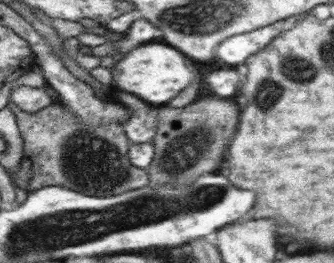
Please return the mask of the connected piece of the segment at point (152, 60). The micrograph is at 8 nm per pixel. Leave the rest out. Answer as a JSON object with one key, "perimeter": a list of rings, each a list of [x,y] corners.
{"perimeter":[[[148,44],[140,46],[140,50],[132,50],[132,54],[120,62],[120,70],[112,70],[112,74],[116,91],[136,94],[145,104],[166,104],[194,80],[194,72],[188,70],[184,54],[166,44]]]}

